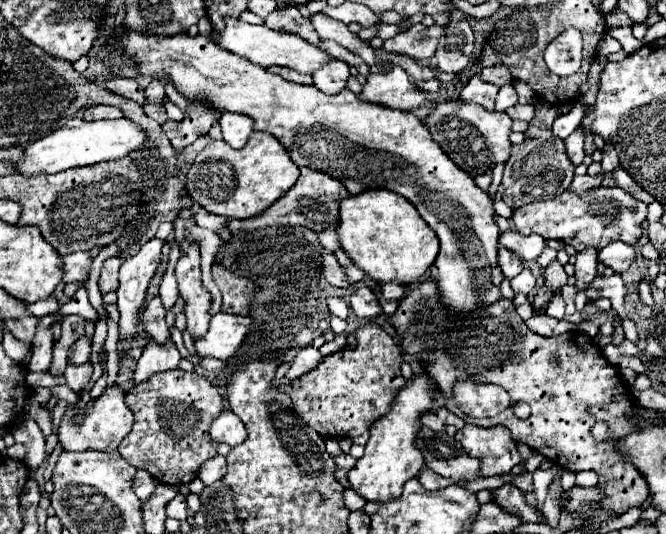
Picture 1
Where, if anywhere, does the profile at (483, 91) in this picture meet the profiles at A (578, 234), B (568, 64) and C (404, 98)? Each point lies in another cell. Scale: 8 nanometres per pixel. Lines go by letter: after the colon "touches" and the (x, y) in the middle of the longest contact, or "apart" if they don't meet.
A: apart
B: apart
C: apart

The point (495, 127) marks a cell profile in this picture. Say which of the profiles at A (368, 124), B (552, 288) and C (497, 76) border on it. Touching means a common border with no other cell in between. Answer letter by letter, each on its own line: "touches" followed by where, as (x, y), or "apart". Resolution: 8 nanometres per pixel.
A: touches (444, 151)
B: apart
C: apart

